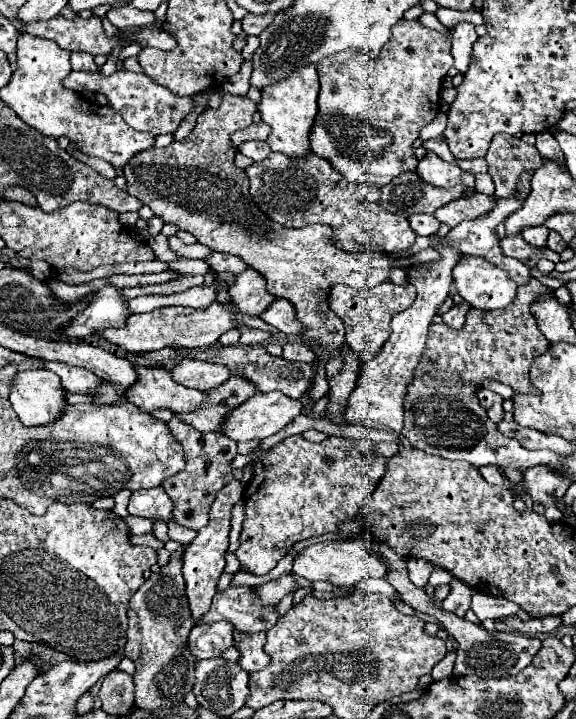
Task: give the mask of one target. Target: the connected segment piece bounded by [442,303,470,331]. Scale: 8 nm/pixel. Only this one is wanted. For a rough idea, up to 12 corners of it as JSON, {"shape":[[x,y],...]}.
{"shape":[[454,305],[442,315],[450,329],[464,325],[468,305]]}

